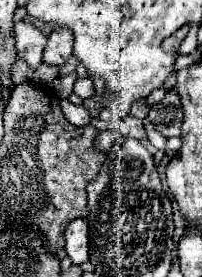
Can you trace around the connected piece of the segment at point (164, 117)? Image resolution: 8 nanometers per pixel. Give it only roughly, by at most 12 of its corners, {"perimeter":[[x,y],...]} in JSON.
{"perimeter":[[174,90],[150,108],[164,136],[180,136],[182,104]]}

